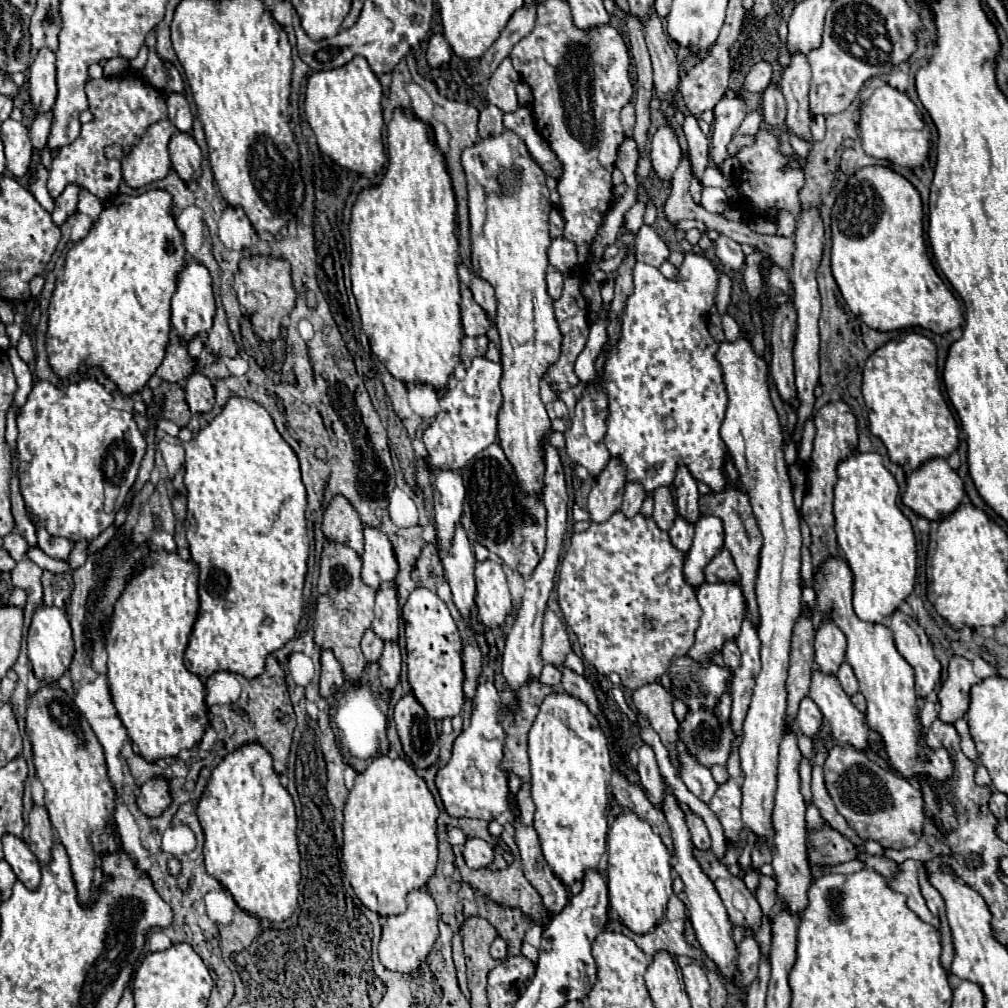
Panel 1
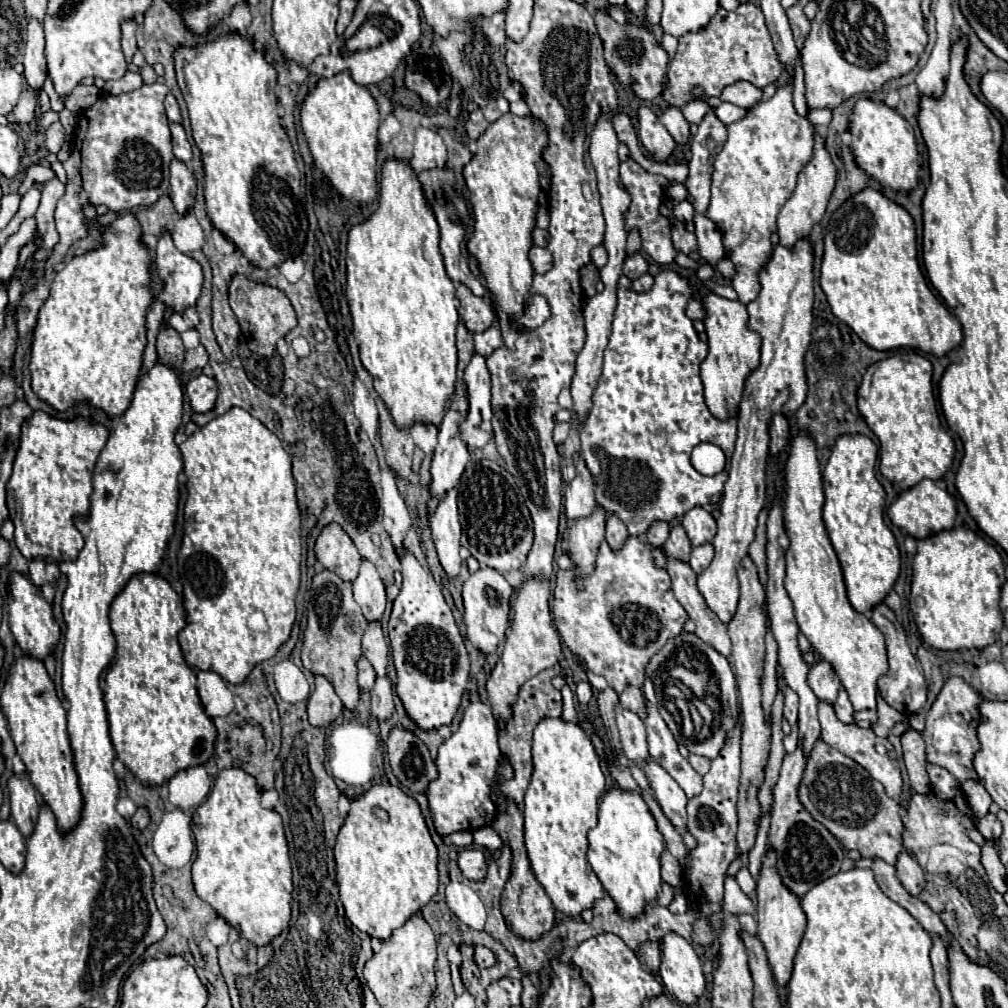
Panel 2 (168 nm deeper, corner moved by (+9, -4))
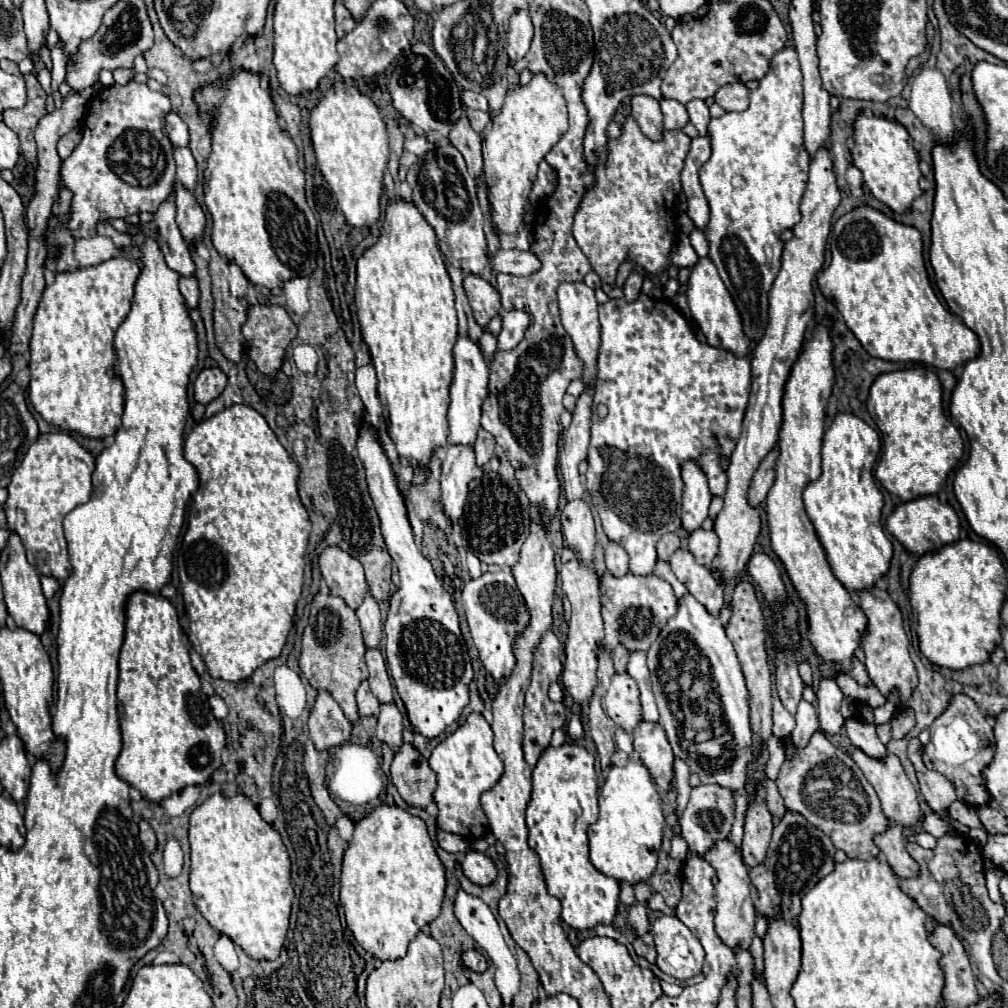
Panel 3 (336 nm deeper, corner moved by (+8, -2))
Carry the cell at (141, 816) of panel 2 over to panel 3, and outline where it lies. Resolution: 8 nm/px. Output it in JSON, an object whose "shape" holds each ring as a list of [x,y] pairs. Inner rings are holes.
{"shape":[[[140,821],[140,839],[142,839],[142,845],[144,845],[144,849],[148,853],[156,851],[156,845],[158,845],[156,833],[154,833],[154,829],[146,821]]]}

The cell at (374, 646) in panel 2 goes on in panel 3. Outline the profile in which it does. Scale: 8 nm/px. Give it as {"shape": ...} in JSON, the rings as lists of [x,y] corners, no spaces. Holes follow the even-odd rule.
{"shape":[[[368,649],[366,651],[366,663],[368,663],[368,685],[370,691],[376,695],[376,699],[386,705],[392,703],[392,681],[388,677],[388,669],[384,663],[384,657],[380,653],[380,649]]]}

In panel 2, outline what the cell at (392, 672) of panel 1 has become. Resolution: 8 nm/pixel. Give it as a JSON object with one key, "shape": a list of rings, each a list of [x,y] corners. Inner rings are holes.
{"shape":[[[377,677],[375,685],[371,689],[371,713],[375,719],[383,721],[389,719],[393,713],[395,705],[393,705],[393,687],[389,677]]]}

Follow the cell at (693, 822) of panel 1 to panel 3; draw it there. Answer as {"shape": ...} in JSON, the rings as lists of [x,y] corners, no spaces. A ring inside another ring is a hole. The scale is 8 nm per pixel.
{"shape":[[[640,721],[634,729],[634,751],[648,767],[654,783],[666,791],[666,787],[670,787],[670,779],[674,779],[674,753],[664,727],[660,723]]]}

